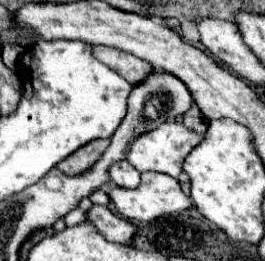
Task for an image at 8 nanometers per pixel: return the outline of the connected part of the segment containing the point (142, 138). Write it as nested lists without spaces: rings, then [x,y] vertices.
[[[163,123],[157,129],[149,131],[149,133],[141,133],[135,139],[131,139],[131,143],[127,145],[127,151],[125,151],[125,161],[129,161],[137,171],[159,171],[159,173],[167,173],[171,177],[177,177],[183,169],[185,155],[199,141],[201,141],[201,135],[189,131],[185,125]]]

